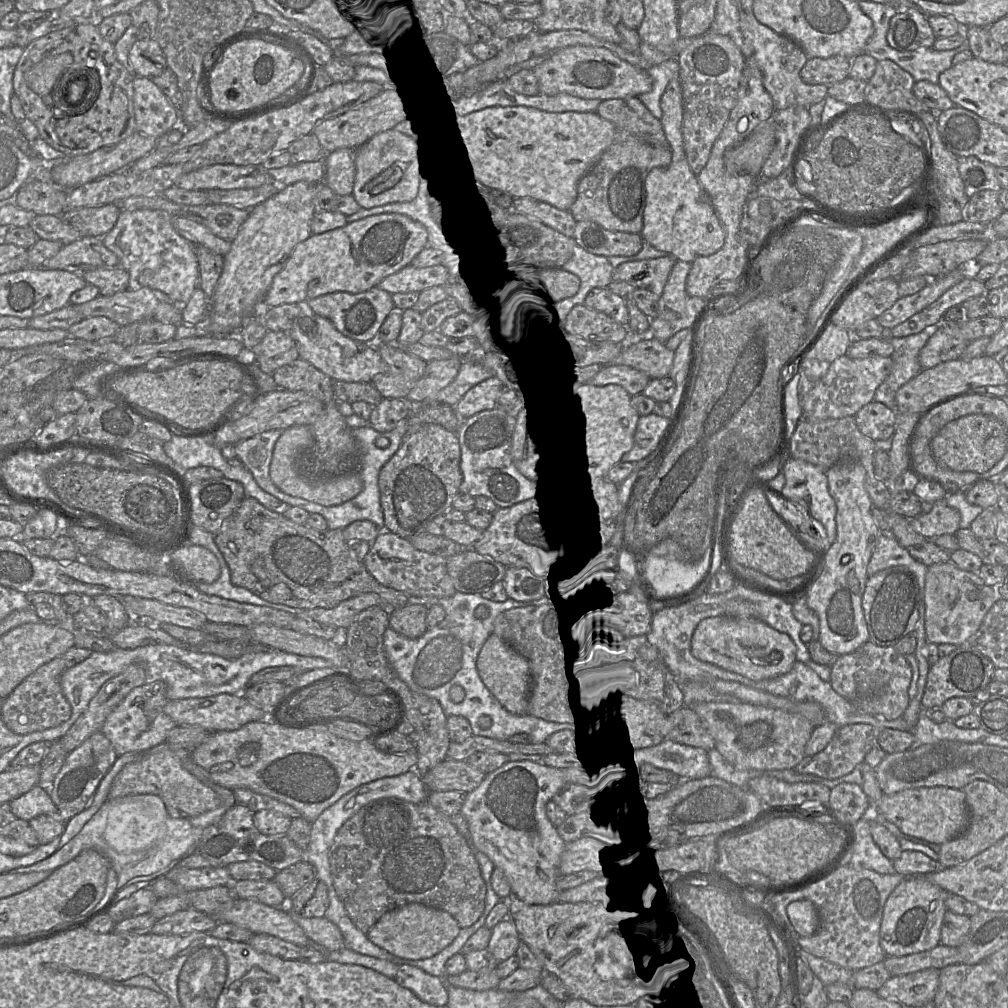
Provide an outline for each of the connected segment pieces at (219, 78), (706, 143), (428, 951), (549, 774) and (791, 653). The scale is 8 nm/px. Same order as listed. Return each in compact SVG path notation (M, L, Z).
M245 39L230 46L211 70L211 100L227 113L254 111L283 99L307 77L307 67L293 53L261 39Z
M707 31L679 54L678 62L683 94L684 151L692 172L698 175L736 105L745 57L730 37Z
M411 903L384 914L367 932L367 938L390 954L410 960L431 958L450 945L461 927L446 911Z
M508 761L487 774L476 789L467 793L460 811L468 822L475 847L503 871L512 893L527 904L551 904L557 901L560 892L556 881L560 876L560 858L566 842L560 836L558 827L549 820L546 804L569 781L569 768L551 767L540 761Z
M719 615L703 619L695 628L690 650L700 661L745 676L753 681L788 673L796 661L796 645L791 637L759 618Z

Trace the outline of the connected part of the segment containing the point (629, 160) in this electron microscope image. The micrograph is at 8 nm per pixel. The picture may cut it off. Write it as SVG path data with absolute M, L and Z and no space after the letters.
M638 97L603 100L596 113L614 124L617 130L615 140L579 181L577 197L569 211L576 222L590 221L609 231L640 234L646 200L645 179L652 169L668 167L671 164L672 152L669 143L661 121L652 115Z

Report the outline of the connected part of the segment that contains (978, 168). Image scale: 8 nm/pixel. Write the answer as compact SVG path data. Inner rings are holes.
M975 156L958 158L960 176L969 198L983 190L1001 191L1002 185L996 176L996 167Z

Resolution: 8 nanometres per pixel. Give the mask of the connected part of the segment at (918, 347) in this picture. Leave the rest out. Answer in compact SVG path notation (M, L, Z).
M925 329L918 334L902 338L892 337L889 340L894 347L891 371L877 388L873 401L883 403L890 409L896 408L897 391L922 370L919 353L927 344L931 334L930 329Z

